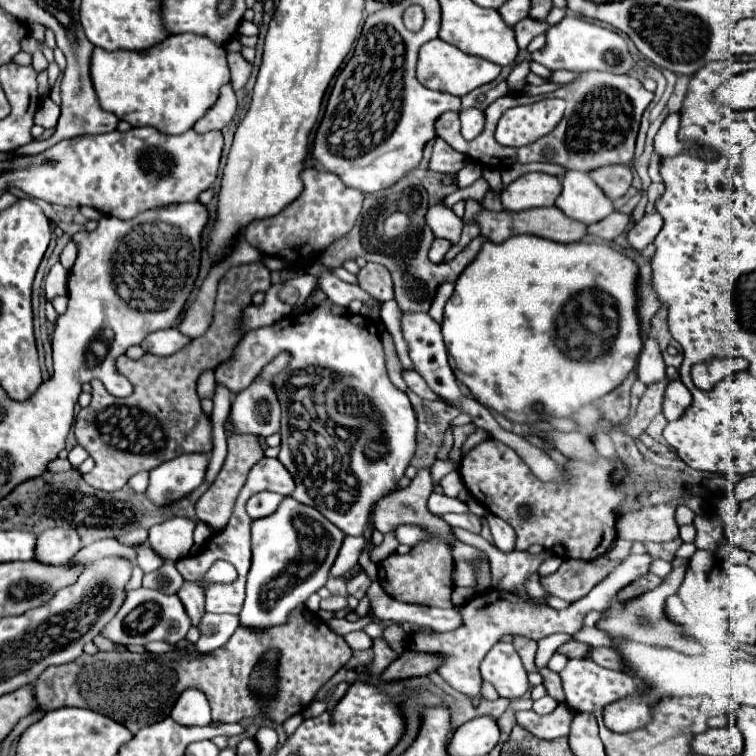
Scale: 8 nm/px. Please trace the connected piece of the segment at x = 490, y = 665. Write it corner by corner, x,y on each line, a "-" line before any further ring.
496,643
480,663
480,675
484,681
492,683
500,697
518,699
528,689
528,673
520,661
516,649
508,643

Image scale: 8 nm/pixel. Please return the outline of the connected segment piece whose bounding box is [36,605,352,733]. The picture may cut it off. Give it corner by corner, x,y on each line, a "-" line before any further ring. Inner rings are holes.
304,605
292,613
287,623
267,631
238,627
232,639
212,653
194,655
194,645
178,647
164,655
100,651
94,655
82,653
76,661
48,667
36,681
36,703
42,711
60,707
84,707
126,725
132,733
158,723
170,715
178,695
186,687
200,687
212,707
212,721
238,723
240,719
270,718
282,725
288,717
304,711
322,689
322,685
348,663
352,649
342,635
334,633
318,615
312,615
-
270,650
279,651
277,677
279,683
271,698
263,698
263,710
254,693
250,693
248,677
258,659

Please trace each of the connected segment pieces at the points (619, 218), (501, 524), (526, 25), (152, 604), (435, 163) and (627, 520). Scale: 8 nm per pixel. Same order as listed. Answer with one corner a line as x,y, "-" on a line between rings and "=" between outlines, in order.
614,211
614,213
610,213
604,221
596,223
596,225
590,225
590,227
588,227
588,233
598,235
598,237
602,237
602,239
606,239
606,241
612,241
612,239
616,239
620,233
626,231
628,223
630,223
630,215
620,213
620,211
=
492,513
486,515
486,521
488,521
488,525
490,525
494,545
496,545
500,551
504,551
504,553
514,551
514,549
516,549
516,533
514,533
514,529
512,529
506,521
502,521
500,517
496,517
496,515
492,515
=
526,17
524,21
520,21
520,23
514,27
514,31
516,31
516,41
518,41
520,49
526,49
528,43
530,43
534,37
546,33
548,29
550,29
550,25
548,25
546,21
538,21
538,19
532,19
532,17
=
138,587
126,595
120,611
104,627
102,635
114,643
124,643
124,645
144,645
148,641
178,643
186,637
190,627
192,627
192,621
178,595
166,595
158,589
=
438,137
436,143
434,143
434,149
432,149
432,157
430,157
428,169
444,173
444,175
456,175
466,163
468,163
466,155
458,153
444,139
=
650,505
640,513
622,515
618,521
618,537
630,541
668,543
678,537
672,505

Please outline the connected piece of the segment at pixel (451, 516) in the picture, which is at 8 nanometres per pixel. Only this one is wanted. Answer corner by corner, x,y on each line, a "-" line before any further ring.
446,513
442,515
442,519
452,525
452,527
462,527
468,529
470,533
480,533
482,529
482,517
474,515
474,513

